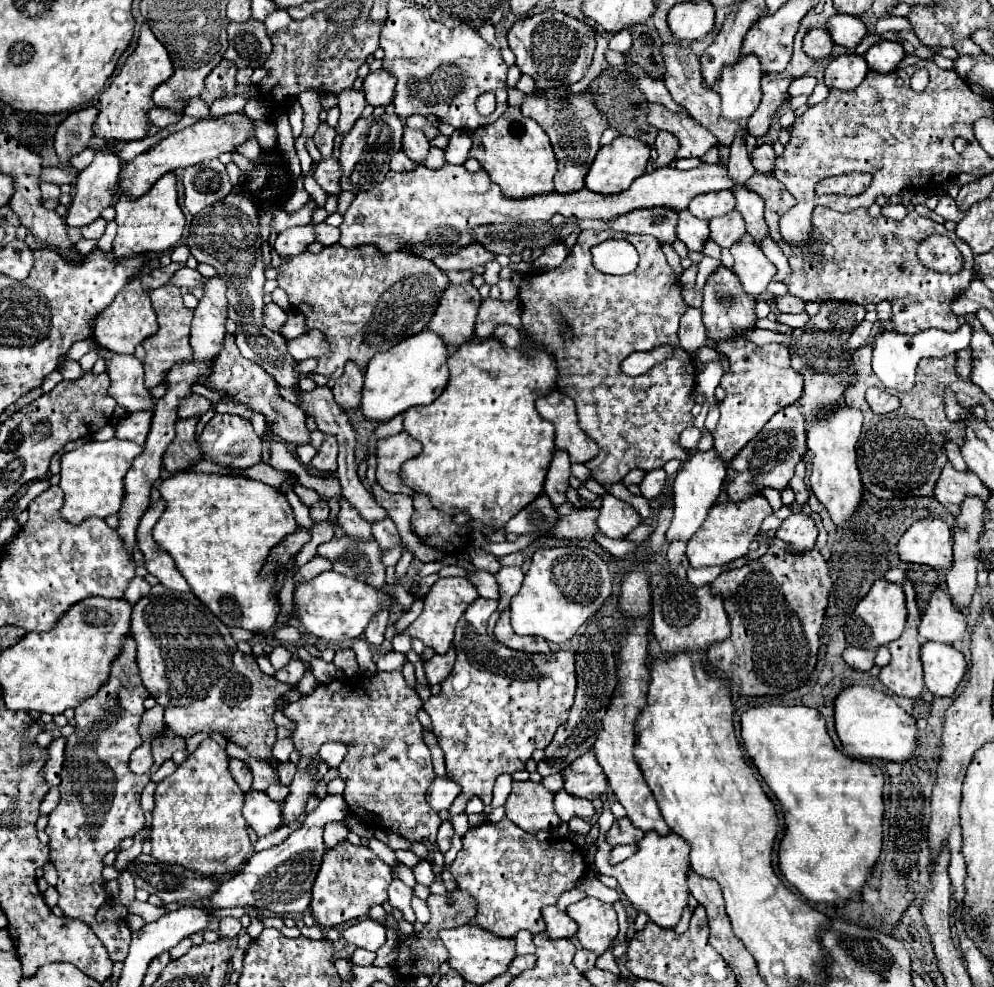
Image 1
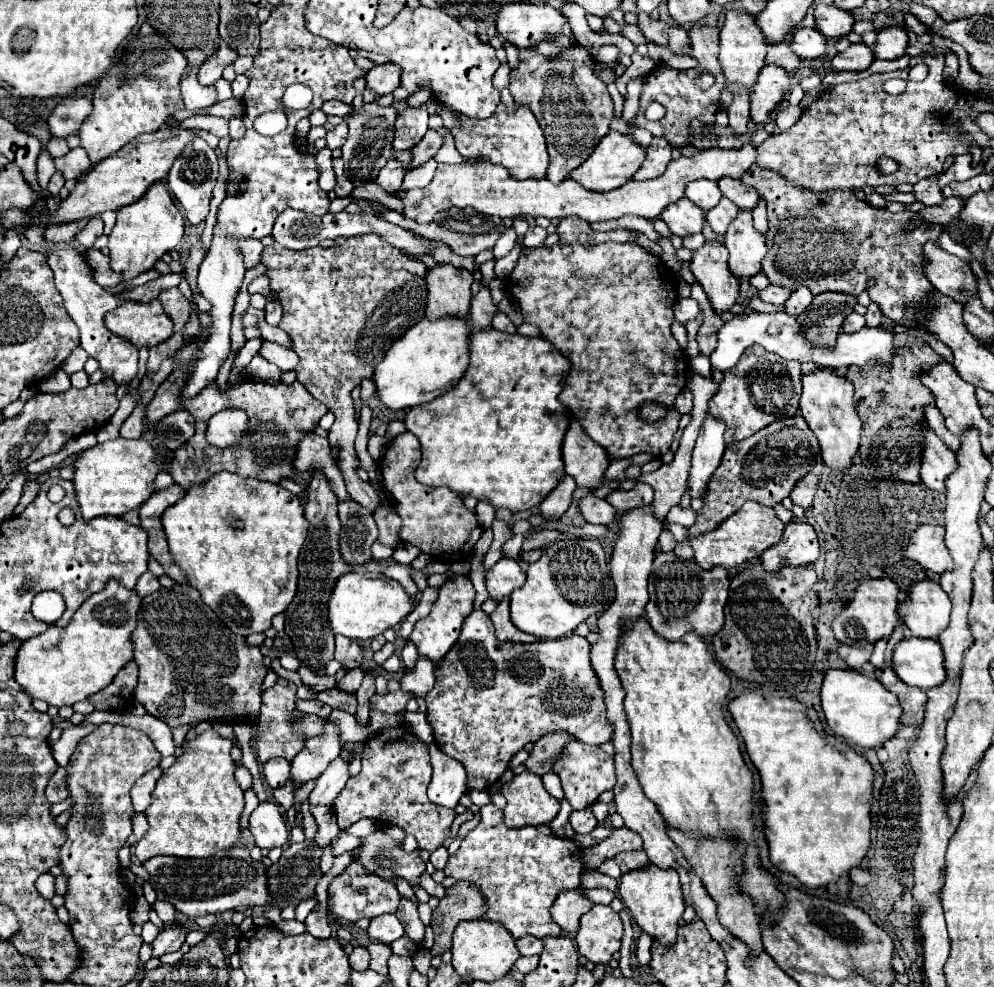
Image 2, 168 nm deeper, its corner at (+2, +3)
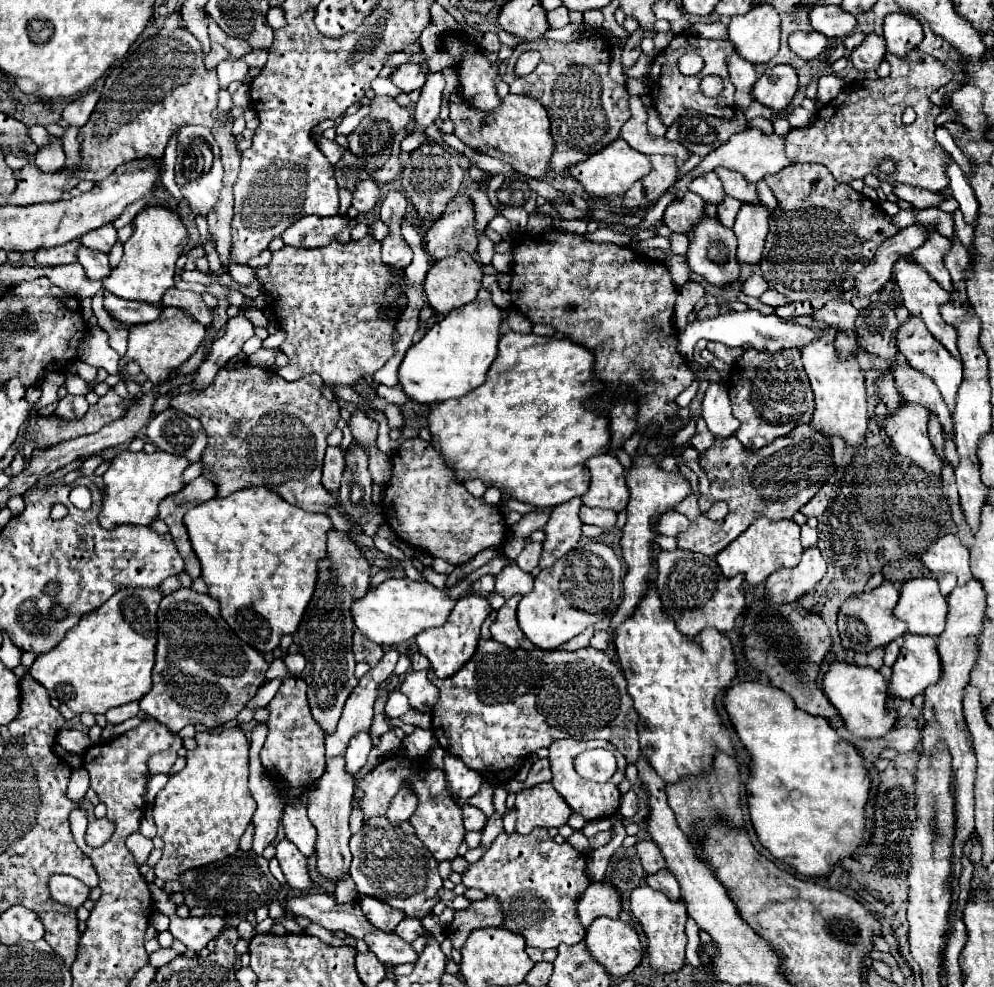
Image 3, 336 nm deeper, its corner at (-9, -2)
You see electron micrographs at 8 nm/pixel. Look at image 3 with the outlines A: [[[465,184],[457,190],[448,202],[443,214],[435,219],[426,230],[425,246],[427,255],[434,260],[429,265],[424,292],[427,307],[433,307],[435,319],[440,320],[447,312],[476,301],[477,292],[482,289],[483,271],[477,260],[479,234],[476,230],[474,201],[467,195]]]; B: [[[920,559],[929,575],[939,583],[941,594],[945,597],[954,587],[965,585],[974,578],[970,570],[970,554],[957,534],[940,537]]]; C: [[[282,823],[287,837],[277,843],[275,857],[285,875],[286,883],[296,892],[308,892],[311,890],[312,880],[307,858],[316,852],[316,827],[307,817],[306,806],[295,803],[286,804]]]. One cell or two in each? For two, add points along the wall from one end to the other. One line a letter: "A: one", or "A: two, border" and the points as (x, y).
A: two, border (476, 256), (460, 251), (454, 255), (439, 258), (434, 262)
B: two, border (931, 575), (933, 573), (952, 573), (955, 576), (957, 585)
C: two, border (286, 839), (290, 840), (307, 857)

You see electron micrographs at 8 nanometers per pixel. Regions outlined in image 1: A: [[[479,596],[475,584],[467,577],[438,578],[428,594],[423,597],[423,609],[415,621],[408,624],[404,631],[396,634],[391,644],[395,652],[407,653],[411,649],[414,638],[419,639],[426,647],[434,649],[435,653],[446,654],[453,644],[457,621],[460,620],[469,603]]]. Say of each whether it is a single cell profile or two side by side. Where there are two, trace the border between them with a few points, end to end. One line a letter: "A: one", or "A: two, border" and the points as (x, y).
A: one

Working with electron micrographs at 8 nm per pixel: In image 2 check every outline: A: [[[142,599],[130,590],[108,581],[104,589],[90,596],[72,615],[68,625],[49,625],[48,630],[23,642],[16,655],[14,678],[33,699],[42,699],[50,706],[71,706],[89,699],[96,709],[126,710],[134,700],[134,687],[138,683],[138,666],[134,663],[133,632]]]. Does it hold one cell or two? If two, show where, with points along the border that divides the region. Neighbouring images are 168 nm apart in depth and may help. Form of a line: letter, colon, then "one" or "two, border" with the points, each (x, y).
A: two, border (132, 661), (125, 664), (106, 687), (97, 691), (89, 699)

